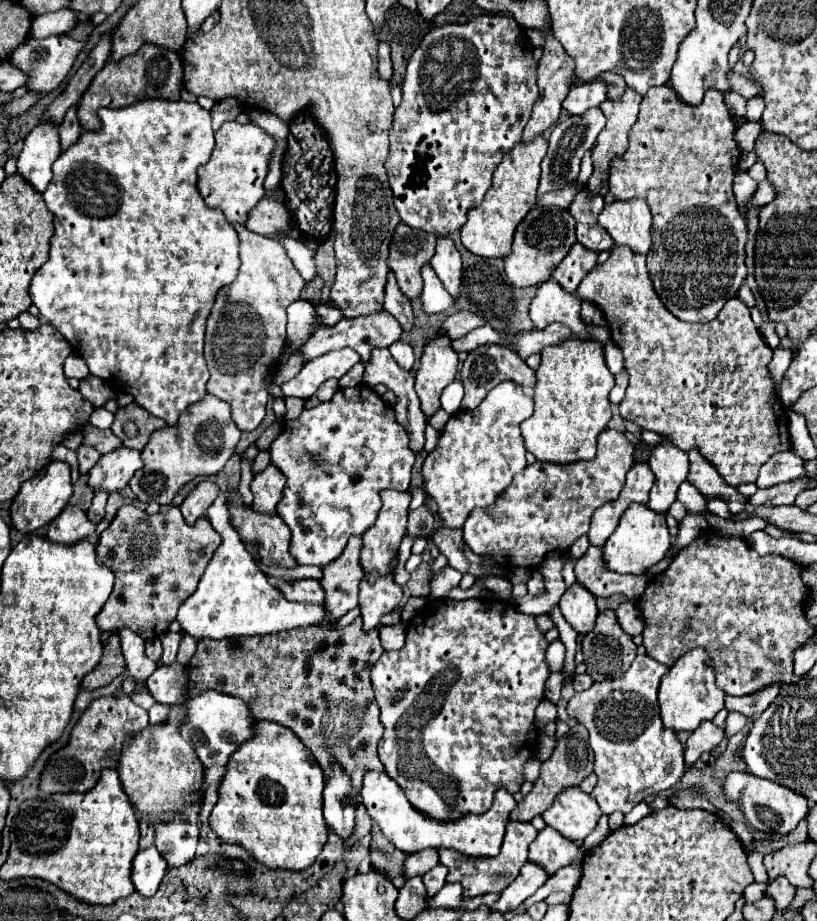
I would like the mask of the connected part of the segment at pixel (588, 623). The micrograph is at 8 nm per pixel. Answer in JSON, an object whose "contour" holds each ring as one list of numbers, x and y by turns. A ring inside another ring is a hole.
{"contour":[[579,582,571,584,565,590,565,594,561,596,559,608,561,608,561,614,565,616,565,620,573,626,573,630,577,634,587,634,593,628,595,618,599,614,595,596,591,596,587,592,587,588,583,588]]}

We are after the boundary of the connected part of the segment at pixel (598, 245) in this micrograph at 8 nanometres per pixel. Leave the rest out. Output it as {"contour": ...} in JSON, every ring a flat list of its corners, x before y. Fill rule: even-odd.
{"contour":[[579,192,575,200,571,202,571,216,577,222,577,242,581,242,585,248,593,252,601,252,613,246,611,236,599,226,597,216,603,210,603,198,591,196,587,192]]}

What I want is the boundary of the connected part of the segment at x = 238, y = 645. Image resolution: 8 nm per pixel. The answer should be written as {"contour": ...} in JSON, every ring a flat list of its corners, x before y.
{"contour":[[355,618,349,626,335,630,329,626,309,626,309,628,293,628,283,632,273,632,267,636,241,636,231,640,199,640,197,652,193,654,187,676,189,676,189,696,197,696,199,692,213,688,217,692,235,696,251,708,251,716,255,720,275,720,287,728,291,728,303,744,313,752,319,762,325,780,327,780,327,756,335,756,343,770,351,776,351,784,355,784,355,796,363,786,363,776,367,770,385,772,383,764,377,756,377,744,383,736,383,724,379,722,379,708,373,698,371,686,371,666,383,654,383,646,379,640,379,630,363,630,361,618]]}

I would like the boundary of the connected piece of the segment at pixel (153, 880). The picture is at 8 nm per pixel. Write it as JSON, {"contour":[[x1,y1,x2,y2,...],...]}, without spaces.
{"contour":[[155,846,139,850,133,858,133,872,131,880,135,884,135,890,143,896,153,896,167,872,167,864,163,864,163,856,159,856,159,850]]}

